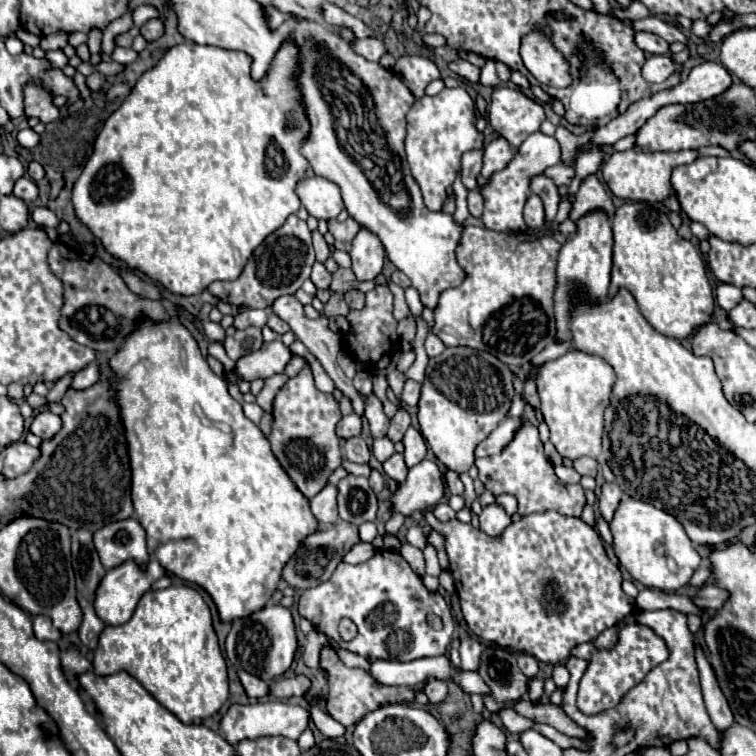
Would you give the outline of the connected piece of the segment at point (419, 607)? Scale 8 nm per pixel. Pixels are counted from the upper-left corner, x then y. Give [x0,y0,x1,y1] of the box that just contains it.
[298,548,454,662]

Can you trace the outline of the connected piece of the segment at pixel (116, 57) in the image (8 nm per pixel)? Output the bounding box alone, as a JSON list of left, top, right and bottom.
[112,46,138,64]

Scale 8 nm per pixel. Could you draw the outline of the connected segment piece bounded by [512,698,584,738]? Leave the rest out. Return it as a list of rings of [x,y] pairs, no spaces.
[[[526,698],[518,700],[512,704],[514,710],[518,714],[522,714],[524,718],[538,722],[538,724],[550,724],[554,726],[558,732],[566,734],[566,736],[574,736],[574,738],[584,738],[584,730],[580,730],[580,726],[576,726],[562,710],[560,706],[554,704],[542,704],[542,702],[530,702]]]

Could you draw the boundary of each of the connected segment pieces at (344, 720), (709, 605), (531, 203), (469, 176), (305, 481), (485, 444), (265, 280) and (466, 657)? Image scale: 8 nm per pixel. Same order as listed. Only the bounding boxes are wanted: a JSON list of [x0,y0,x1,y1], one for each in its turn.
[[320,646,414,726],[692,582,728,610],[524,194,544,228],[462,150,482,190],[268,366,342,496],[474,418,522,458],[208,214,314,308],[460,636,482,670]]

